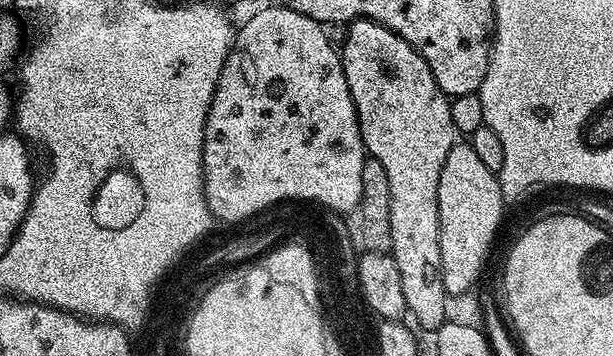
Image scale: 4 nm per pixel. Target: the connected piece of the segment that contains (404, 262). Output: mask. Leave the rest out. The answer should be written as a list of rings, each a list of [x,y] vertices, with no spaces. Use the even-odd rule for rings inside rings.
[[[358,18],[347,23],[344,34],[344,47],[339,47],[340,63],[344,69],[346,76],[346,84],[350,88],[350,96],[354,100],[354,108],[356,109],[356,118],[360,121],[360,135],[364,141],[365,151],[371,157],[378,160],[378,164],[382,164],[382,168],[386,168],[386,180],[390,180],[390,236],[392,237],[392,249],[390,255],[397,262],[398,273],[402,278],[402,295],[405,297],[405,304],[410,314],[416,317],[416,322],[420,326],[425,326],[429,332],[435,331],[444,325],[446,315],[444,315],[444,301],[446,295],[444,293],[444,273],[442,272],[442,260],[440,259],[440,221],[438,220],[438,180],[442,176],[442,164],[446,164],[446,156],[450,152],[450,148],[456,145],[458,141],[458,131],[454,128],[454,120],[450,120],[450,98],[442,92],[442,88],[438,88],[438,84],[434,80],[434,72],[430,72],[430,68],[426,64],[426,60],[422,60],[422,56],[418,56],[418,52],[410,44],[406,44],[406,40],[402,40],[402,36],[398,36],[390,28],[380,26],[376,22],[371,22],[368,18]]]

